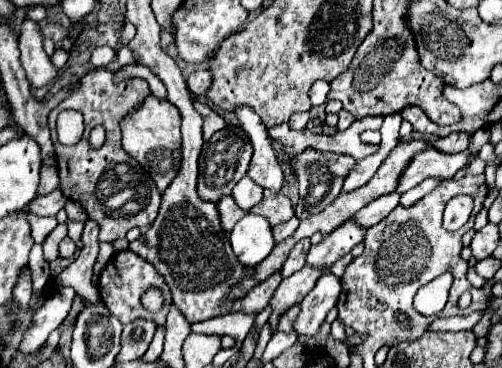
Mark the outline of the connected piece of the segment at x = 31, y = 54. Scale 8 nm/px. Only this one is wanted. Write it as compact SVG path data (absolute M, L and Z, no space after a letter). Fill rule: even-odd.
M25 19L21 25L19 49L21 49L21 65L27 73L31 87L49 85L57 75L57 69L51 65L49 55L43 51L41 41L43 41L43 35L41 35L39 23Z

